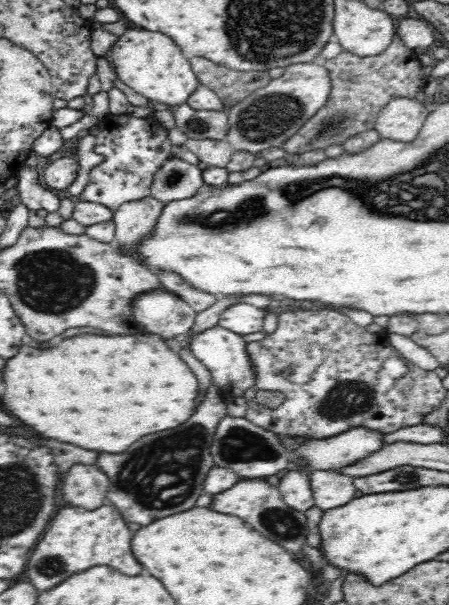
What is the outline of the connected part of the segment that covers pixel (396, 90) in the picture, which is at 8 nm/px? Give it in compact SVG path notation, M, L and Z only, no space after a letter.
M394 18L394 36L391 43L387 46L385 51L382 51L379 55L361 57L350 52L342 51L338 56L327 60L324 67L328 69L329 77L331 80L331 91L329 99L325 102L325 105L317 111L316 115L313 115L293 137L289 140L285 140L282 144L282 149L287 153L305 153L305 151L327 150L331 145L341 145L346 143L347 139L353 138L354 135L361 134L363 131L370 131L375 127L377 116L381 112L381 108L387 105L391 99L397 97L405 97L407 99L413 99L419 88L425 86L426 78L421 74L421 65L419 64L419 58L417 57L419 52L408 48L403 44L403 40L399 38L397 29L399 29L400 18Z

